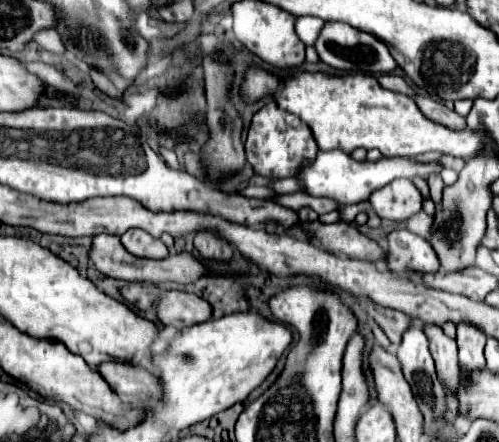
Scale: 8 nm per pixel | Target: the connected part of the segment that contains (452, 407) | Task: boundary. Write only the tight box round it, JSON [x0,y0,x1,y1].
[427,327,459,425]

